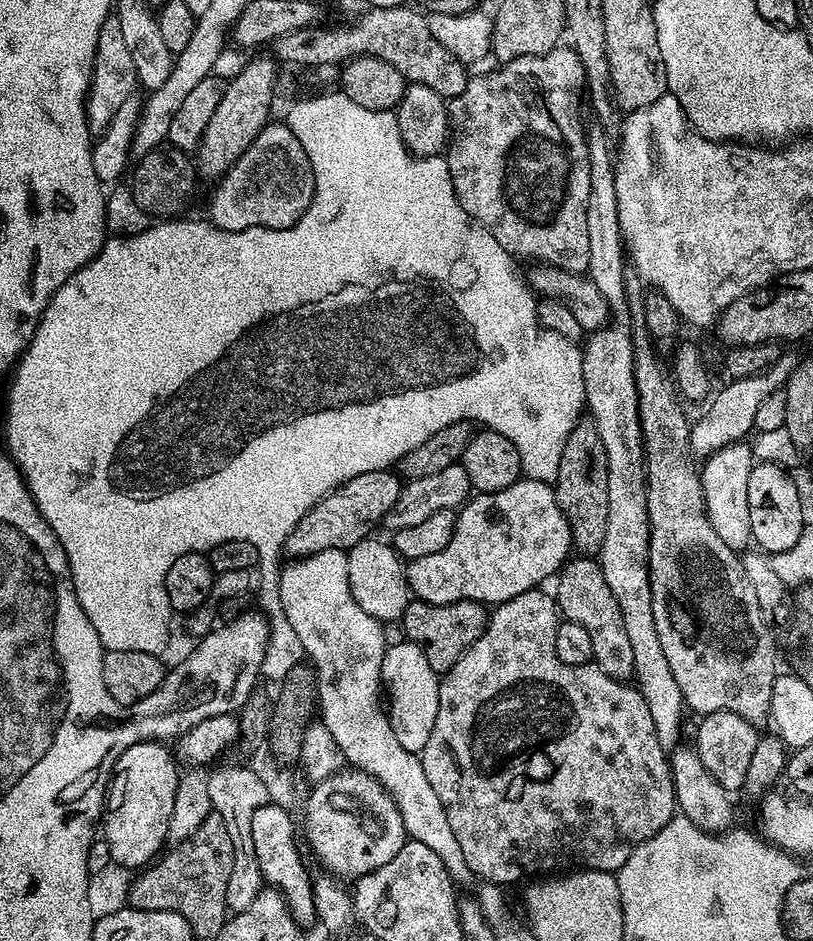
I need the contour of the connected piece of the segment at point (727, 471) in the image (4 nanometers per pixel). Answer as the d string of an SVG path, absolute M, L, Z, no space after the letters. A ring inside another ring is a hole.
M744 442L731 444L705 459L700 470L700 485L704 492L707 519L724 542L737 552L751 543L750 508L747 487L754 463L753 449Z

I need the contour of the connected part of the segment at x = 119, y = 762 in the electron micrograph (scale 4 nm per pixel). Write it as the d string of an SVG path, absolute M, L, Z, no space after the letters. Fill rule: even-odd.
M154 740L131 744L130 750L122 753L113 763L110 783L106 788L106 807L102 813L102 836L110 846L113 865L121 864L124 868L143 869L153 863L165 847L168 823L170 814L174 814L174 798L178 794L181 773L176 772L177 757L173 753L172 757L164 748L167 747L163 743Z

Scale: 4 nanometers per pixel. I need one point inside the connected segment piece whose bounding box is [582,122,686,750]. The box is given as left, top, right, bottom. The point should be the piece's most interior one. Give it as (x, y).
(609, 371)

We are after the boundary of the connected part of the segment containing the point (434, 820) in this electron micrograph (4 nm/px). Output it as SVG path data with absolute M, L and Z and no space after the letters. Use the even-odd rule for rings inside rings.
M331 548L322 550L313 556L296 558L292 565L281 571L281 598L282 607L286 612L286 618L294 626L299 641L304 647L304 655L310 661L311 667L316 670L316 694L318 697L318 716L330 730L336 745L340 747L345 761L355 768L371 772L376 780L379 780L398 806L402 814L404 831L411 839L422 842L422 846L430 846L438 858L446 866L446 870L452 875L457 885L463 886L467 880L473 879L470 866L466 866L466 858L462 858L462 846L458 846L458 838L454 838L454 830L450 830L450 818L446 818L446 810L442 802L438 802L438 794L430 786L426 779L426 770L422 770L422 762L419 755L398 742L394 736L389 713L380 709L380 694L382 698L382 660L386 649L384 642L385 625L380 623L366 611L358 606L350 590L350 582L347 580L347 551Z

